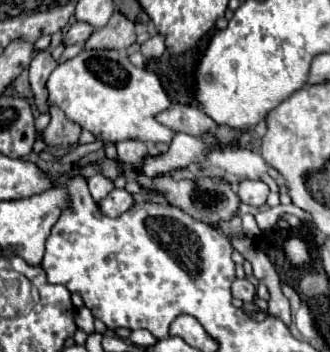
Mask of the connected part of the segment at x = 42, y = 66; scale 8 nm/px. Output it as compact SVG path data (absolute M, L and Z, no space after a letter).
M37 51L33 61L31 61L31 67L29 67L29 81L31 81L31 89L35 93L35 101L39 105L39 111L47 111L49 105L47 105L47 89L45 89L45 83L47 83L47 77L51 75L51 71L55 69L57 61L51 57L51 51Z

